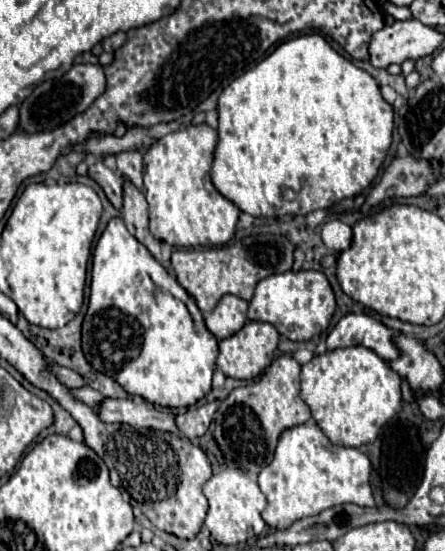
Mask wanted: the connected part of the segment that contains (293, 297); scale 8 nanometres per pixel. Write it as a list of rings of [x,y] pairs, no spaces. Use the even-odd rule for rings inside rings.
[[[287,271],[261,279],[255,287],[255,295],[249,301],[247,317],[251,321],[271,323],[281,337],[291,341],[309,341],[329,327],[335,311],[335,295],[327,277],[321,271]]]

